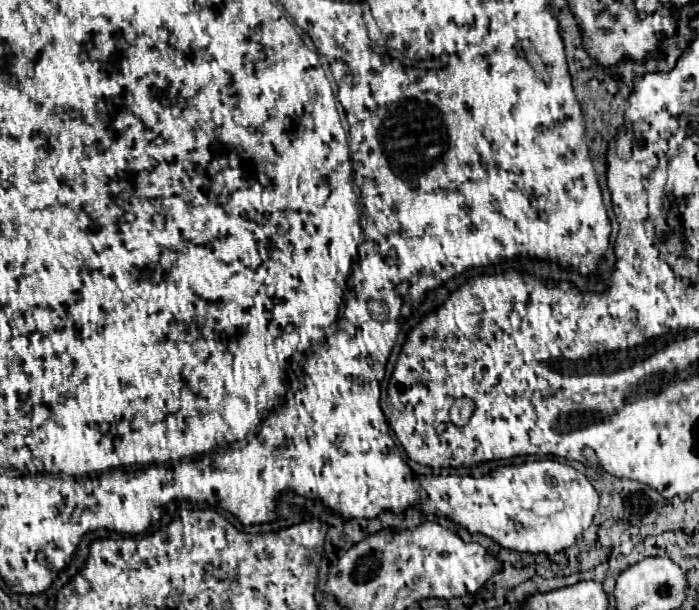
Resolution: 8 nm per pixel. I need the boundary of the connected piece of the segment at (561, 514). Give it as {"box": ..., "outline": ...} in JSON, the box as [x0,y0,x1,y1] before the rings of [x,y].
{"box":[424,460,598,554],"outline":[[[532,460],[524,464],[492,468],[490,474],[480,478],[448,476],[448,502],[432,502],[432,508],[424,512],[450,518],[458,522],[462,528],[466,528],[470,534],[484,534],[496,540],[500,546],[516,552],[556,554],[576,542],[578,534],[582,534],[592,524],[596,510],[598,510],[598,492],[592,488],[592,484],[584,474],[556,460]]]}

